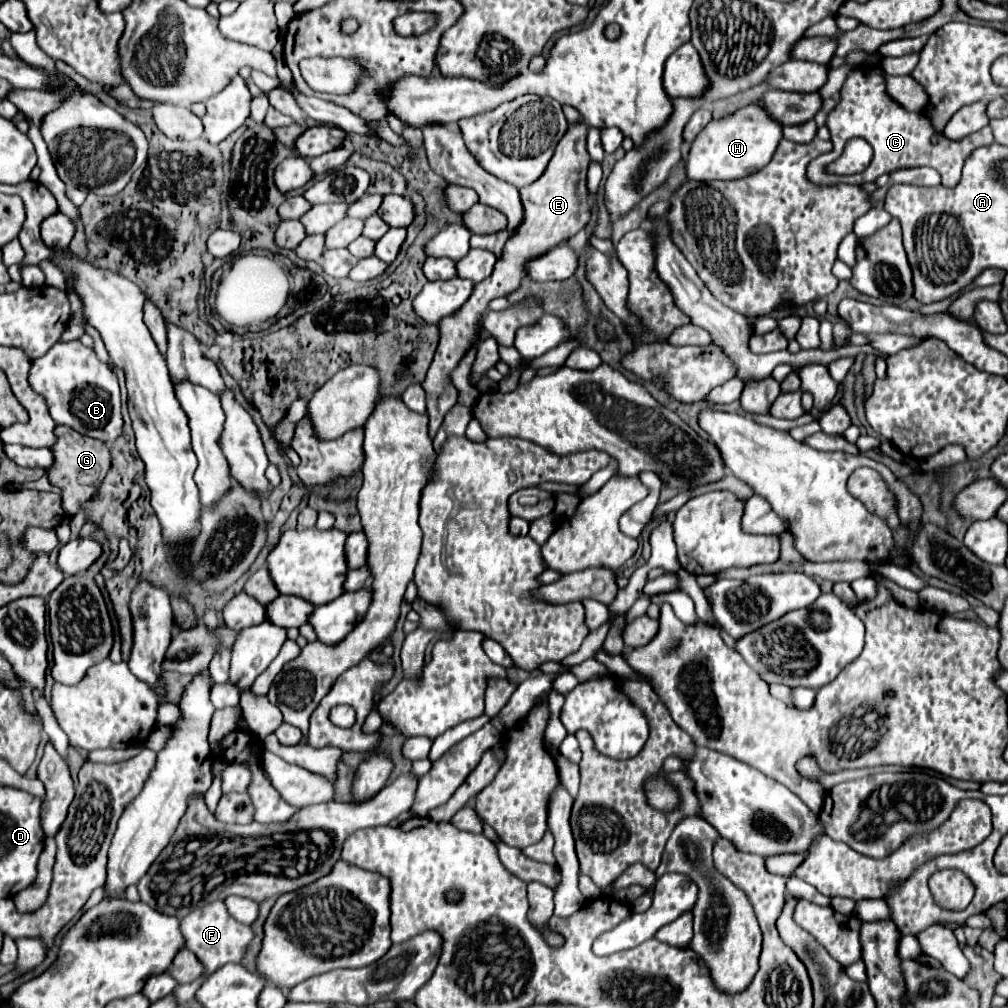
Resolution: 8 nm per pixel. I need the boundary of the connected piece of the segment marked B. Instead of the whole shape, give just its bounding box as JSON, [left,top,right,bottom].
[28,340,122,442]

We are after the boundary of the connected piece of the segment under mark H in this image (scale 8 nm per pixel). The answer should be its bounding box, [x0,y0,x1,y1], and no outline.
[686,104,782,180]

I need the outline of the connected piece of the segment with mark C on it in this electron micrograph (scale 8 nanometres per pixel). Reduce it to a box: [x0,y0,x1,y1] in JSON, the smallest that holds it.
[808,68,994,188]

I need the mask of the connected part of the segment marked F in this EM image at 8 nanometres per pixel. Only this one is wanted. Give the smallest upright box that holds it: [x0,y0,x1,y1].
[174,900,252,1004]

